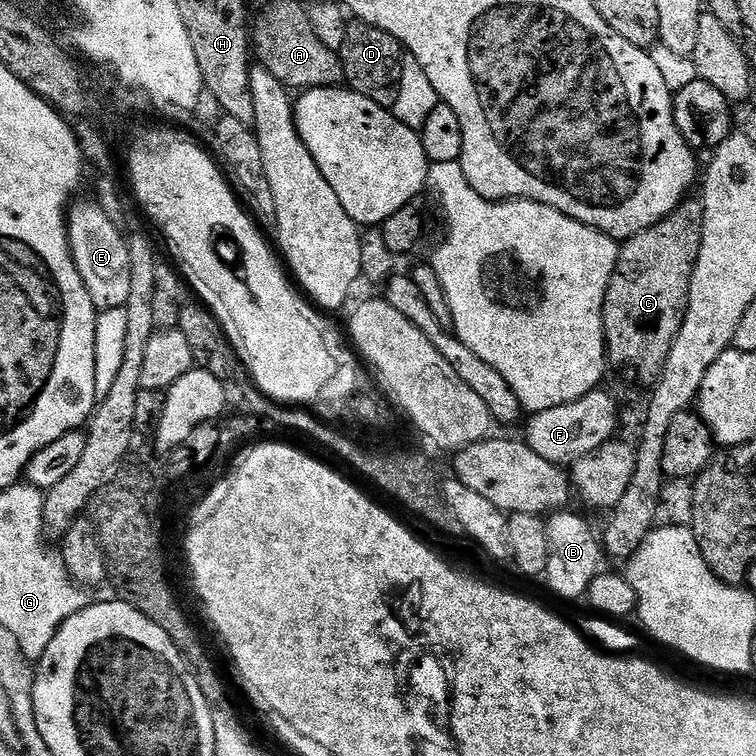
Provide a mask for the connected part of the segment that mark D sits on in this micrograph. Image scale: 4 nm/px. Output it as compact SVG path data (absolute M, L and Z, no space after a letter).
M352 22L348 25L346 42L342 42L339 53L347 87L378 102L378 106L392 109L394 102L398 102L398 86L402 86L402 66L406 55L404 45L386 34L386 30L378 30L378 26Z

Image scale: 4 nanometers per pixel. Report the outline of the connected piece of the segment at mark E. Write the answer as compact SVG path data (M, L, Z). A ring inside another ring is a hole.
M84 200L68 209L68 241L78 274L100 312L124 307L130 298L130 250L117 221L102 210L99 203Z

